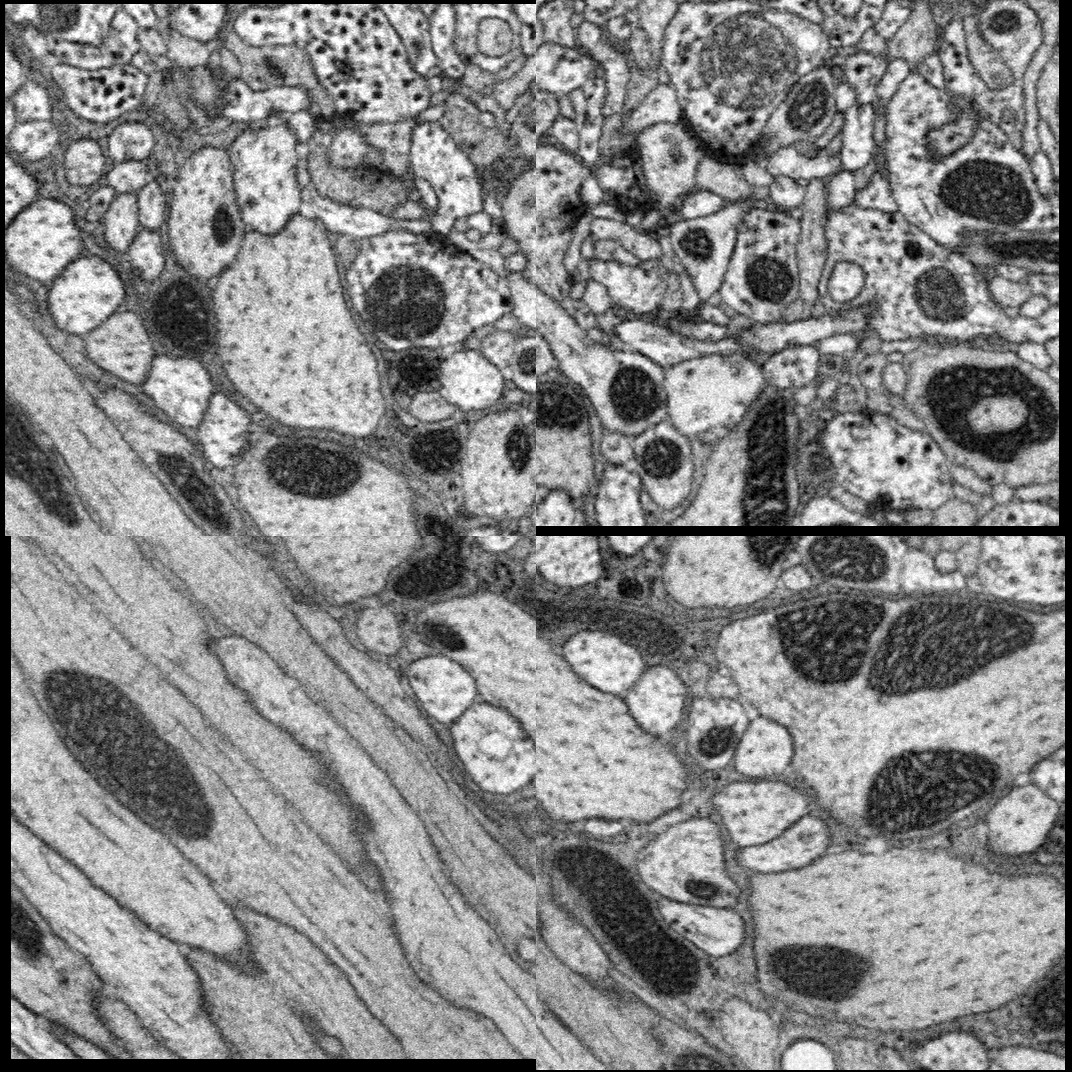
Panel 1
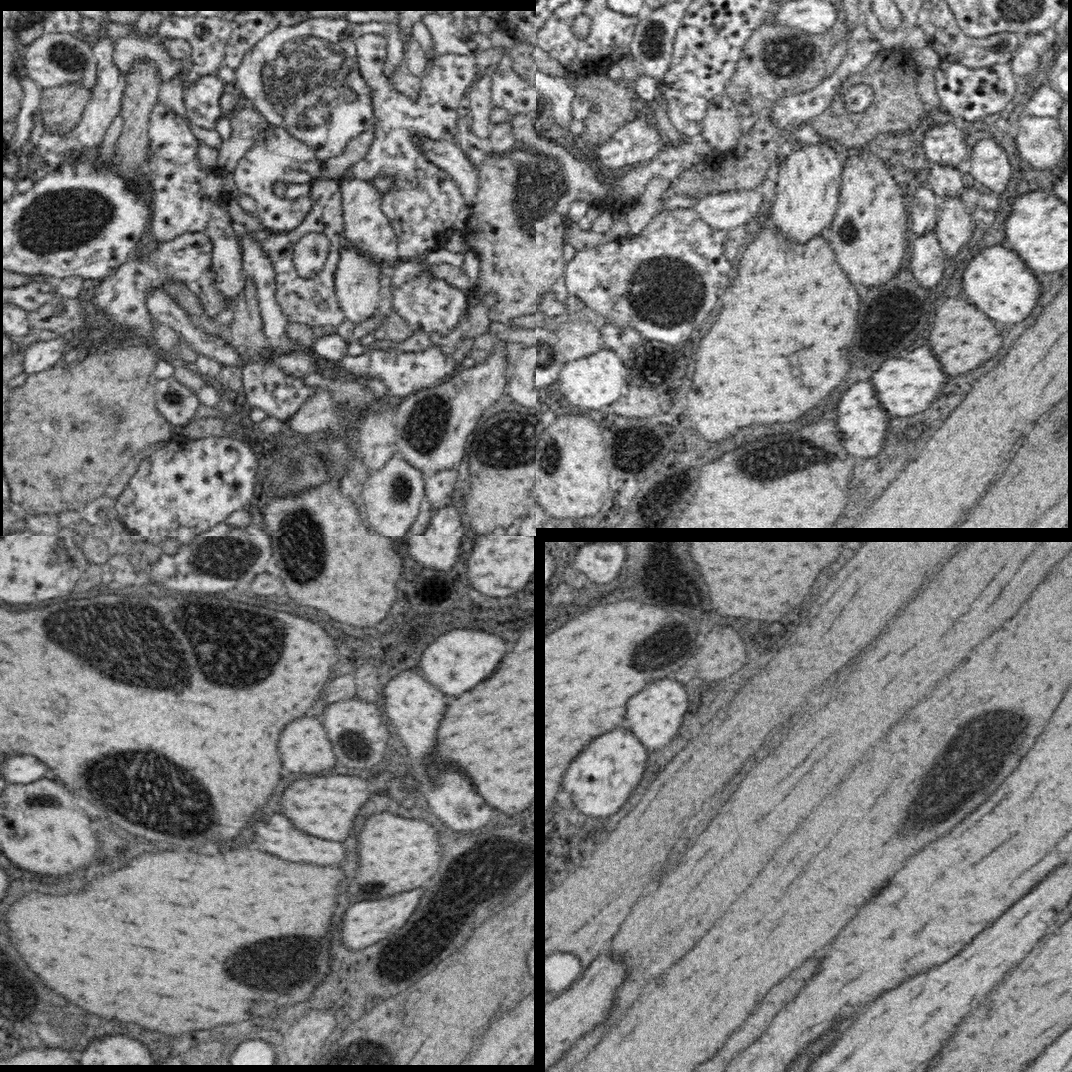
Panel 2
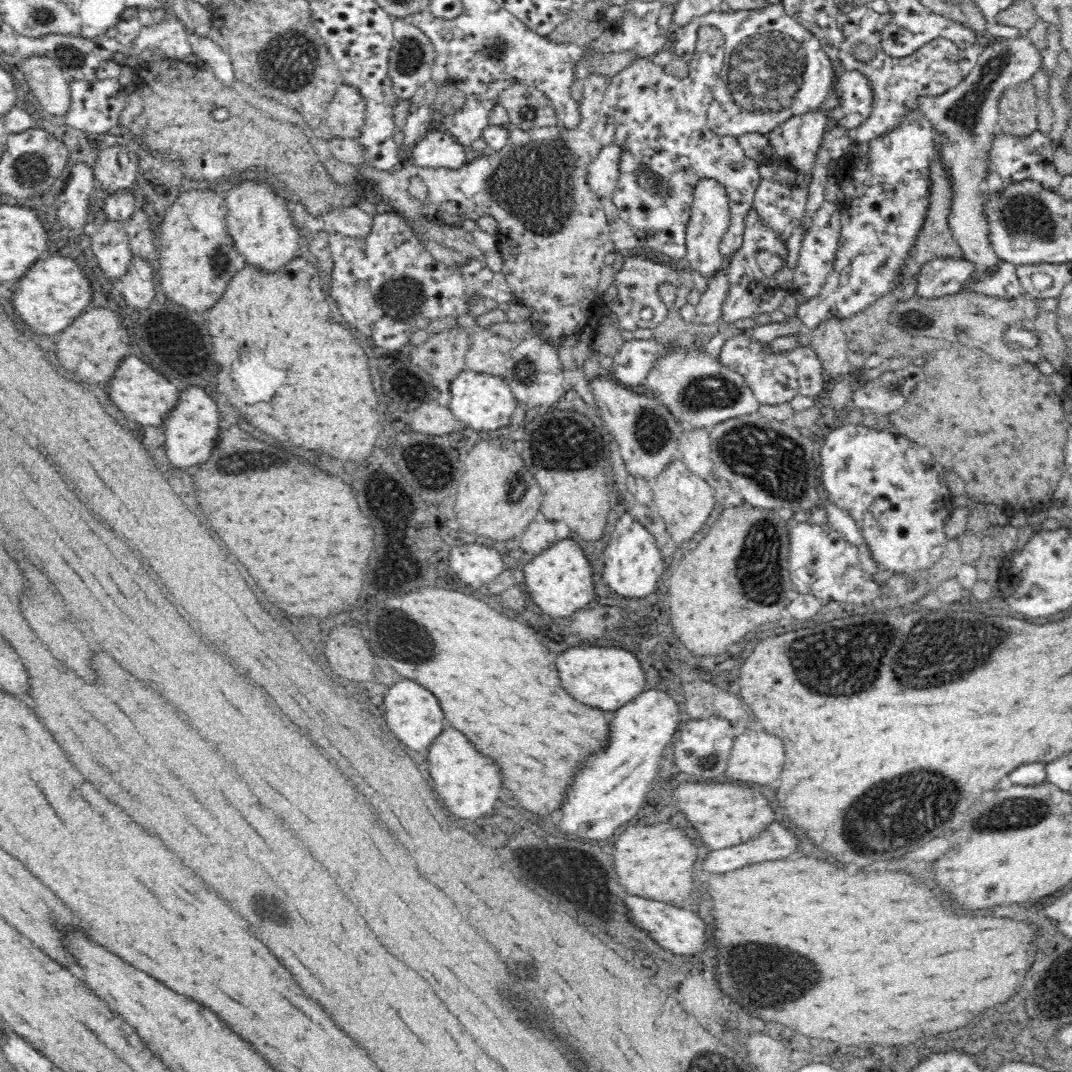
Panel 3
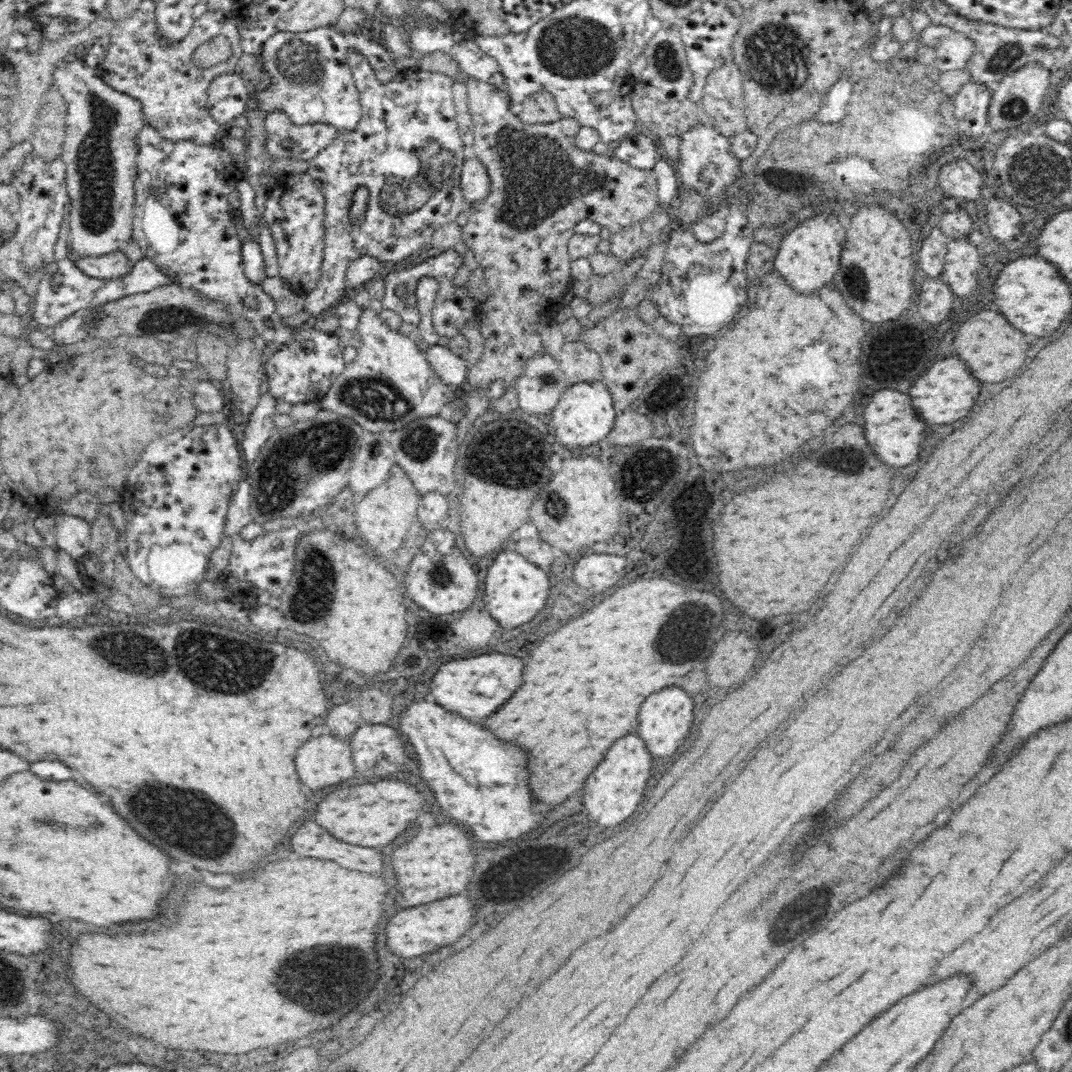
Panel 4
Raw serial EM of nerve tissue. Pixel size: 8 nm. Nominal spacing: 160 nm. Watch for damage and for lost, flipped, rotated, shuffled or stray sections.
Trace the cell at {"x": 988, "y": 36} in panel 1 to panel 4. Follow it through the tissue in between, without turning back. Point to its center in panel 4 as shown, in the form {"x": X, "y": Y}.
{"x": 99, "y": 157}

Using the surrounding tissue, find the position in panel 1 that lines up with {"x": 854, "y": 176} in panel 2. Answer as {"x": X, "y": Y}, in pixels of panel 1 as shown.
{"x": 217, "y": 187}

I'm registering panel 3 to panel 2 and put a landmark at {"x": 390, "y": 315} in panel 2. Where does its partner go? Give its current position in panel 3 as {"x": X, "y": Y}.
{"x": 684, "y": 305}

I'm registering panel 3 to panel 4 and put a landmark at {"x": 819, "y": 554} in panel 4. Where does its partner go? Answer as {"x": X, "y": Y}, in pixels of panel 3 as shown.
{"x": 252, "y": 554}

